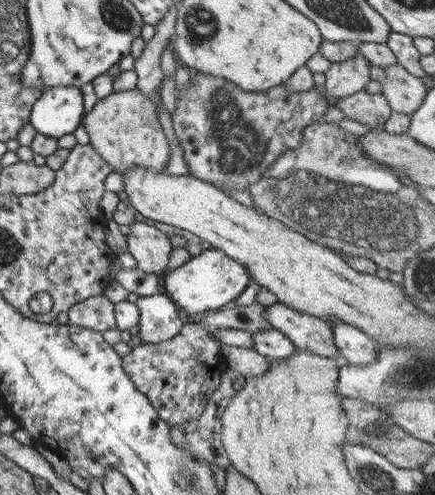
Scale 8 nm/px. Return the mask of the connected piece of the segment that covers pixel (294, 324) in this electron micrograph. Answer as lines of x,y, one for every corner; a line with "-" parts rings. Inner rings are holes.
278,302
264,307
263,317
267,319
272,329
279,330
299,349
309,350
324,358
335,358
337,347
326,320

